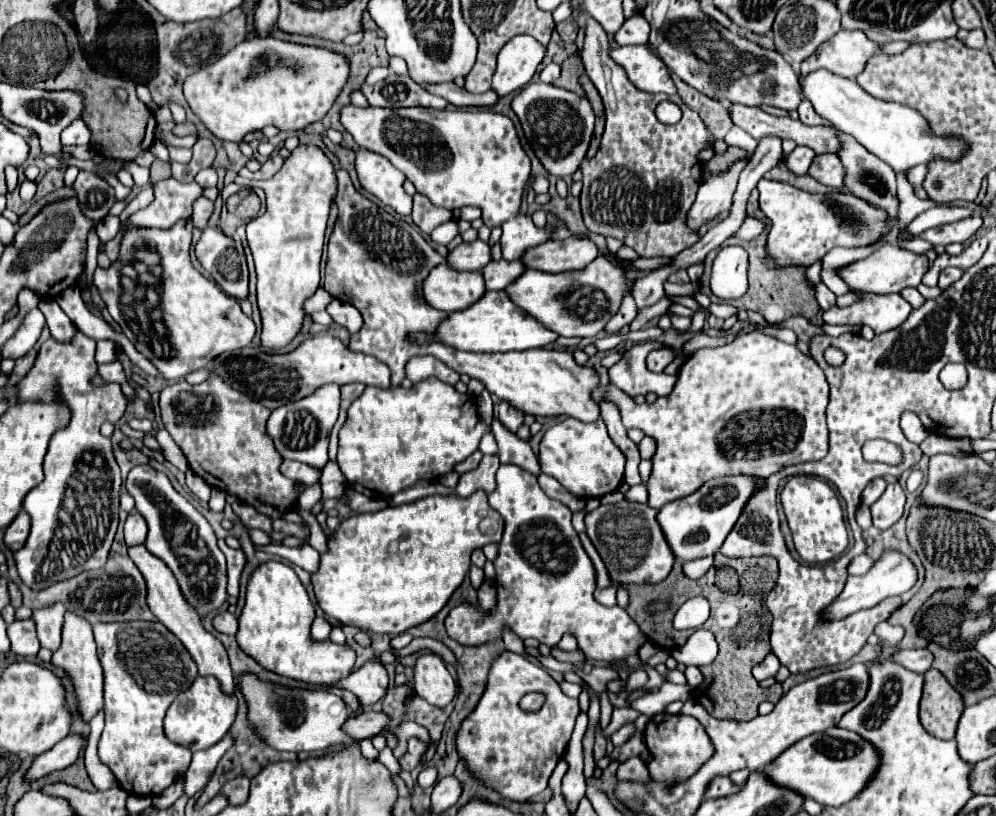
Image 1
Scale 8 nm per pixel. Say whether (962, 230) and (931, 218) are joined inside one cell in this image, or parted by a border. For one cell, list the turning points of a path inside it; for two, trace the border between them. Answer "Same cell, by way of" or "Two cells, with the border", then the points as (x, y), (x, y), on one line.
Two cells, with the border (920, 236), (924, 231), (927, 231), (928, 229), (936, 228), (956, 221), (961, 221), (962, 219), (965, 219), (966, 217), (975, 214)

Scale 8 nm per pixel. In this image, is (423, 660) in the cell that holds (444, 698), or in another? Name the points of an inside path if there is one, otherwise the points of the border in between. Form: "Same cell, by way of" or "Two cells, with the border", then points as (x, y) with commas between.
Same cell, by way of (431, 668)

